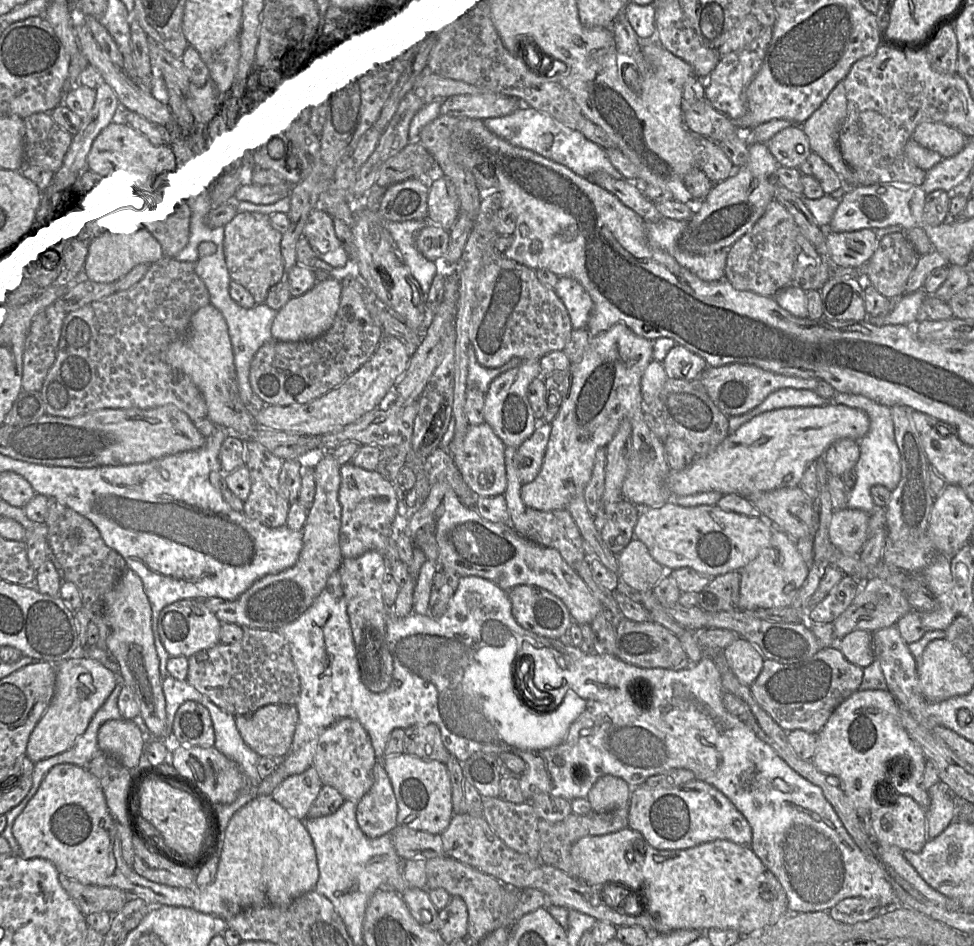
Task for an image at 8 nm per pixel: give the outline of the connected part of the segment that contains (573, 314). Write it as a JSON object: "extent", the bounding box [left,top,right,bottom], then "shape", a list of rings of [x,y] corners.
{"extent":[553,277,593,329],"shape":[[[559,277],[553,290],[567,309],[572,329],[586,328],[593,302],[583,286],[572,278]]]}

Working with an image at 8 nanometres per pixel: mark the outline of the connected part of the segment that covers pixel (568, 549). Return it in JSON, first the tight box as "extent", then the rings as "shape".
{"extent":[504,450,588,568],"shape":[[[505,450],[505,466],[507,476],[507,488],[504,493],[507,501],[507,509],[510,515],[510,524],[514,530],[526,539],[544,547],[554,548],[559,551],[562,558],[573,568],[573,566],[588,557],[585,551],[584,540],[580,531],[566,509],[540,511],[526,506],[521,499],[522,483],[519,479],[518,468],[512,461],[512,455],[517,452]]]}

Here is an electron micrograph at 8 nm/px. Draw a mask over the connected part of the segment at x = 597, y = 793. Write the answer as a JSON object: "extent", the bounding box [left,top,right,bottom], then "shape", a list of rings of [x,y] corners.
{"extent":[587,775,631,813],"shape":[[[604,775],[593,785],[587,799],[593,812],[603,813],[629,806],[631,792],[622,778]]]}

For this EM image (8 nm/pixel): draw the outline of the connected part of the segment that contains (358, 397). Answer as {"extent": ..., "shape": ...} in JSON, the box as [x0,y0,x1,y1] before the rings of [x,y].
{"extent":[254,335,410,435],"shape":[[[383,335],[374,354],[341,385],[325,395],[305,404],[289,406],[266,405],[254,417],[259,427],[294,435],[328,434],[342,429],[378,407],[389,390],[395,387],[403,376],[410,355],[405,344],[397,337]]]}

